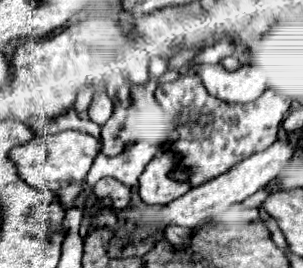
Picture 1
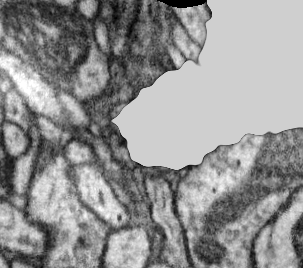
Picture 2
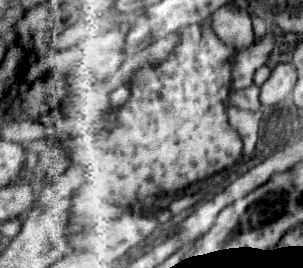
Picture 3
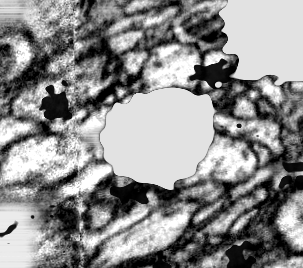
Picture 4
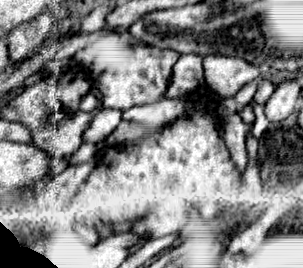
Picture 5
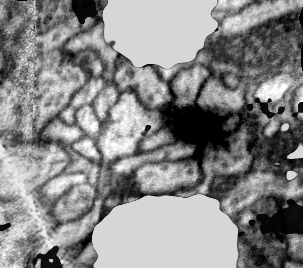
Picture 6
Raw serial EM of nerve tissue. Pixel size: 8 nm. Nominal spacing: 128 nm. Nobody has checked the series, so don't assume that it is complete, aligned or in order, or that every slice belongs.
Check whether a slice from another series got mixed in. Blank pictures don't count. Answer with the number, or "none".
2

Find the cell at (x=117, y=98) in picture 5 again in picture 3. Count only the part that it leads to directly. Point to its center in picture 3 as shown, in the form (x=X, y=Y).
(x=109, y=52)

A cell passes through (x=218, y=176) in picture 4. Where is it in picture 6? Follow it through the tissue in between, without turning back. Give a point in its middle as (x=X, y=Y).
(x=168, y=177)

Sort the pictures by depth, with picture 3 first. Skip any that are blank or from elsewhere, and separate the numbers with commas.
3, 5, 4, 6, 1

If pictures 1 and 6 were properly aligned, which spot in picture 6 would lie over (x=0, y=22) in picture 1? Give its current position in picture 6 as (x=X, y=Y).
(x=3, y=18)

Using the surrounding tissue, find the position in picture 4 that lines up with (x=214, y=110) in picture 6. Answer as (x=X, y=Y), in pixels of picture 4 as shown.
(x=256, y=88)

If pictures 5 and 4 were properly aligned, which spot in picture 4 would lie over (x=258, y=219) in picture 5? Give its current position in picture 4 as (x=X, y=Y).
(x=267, y=211)

